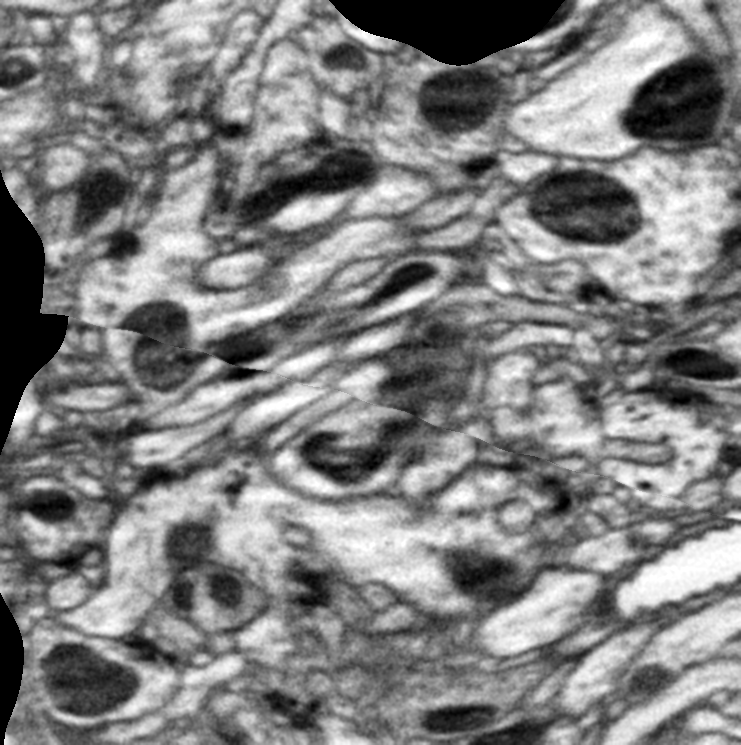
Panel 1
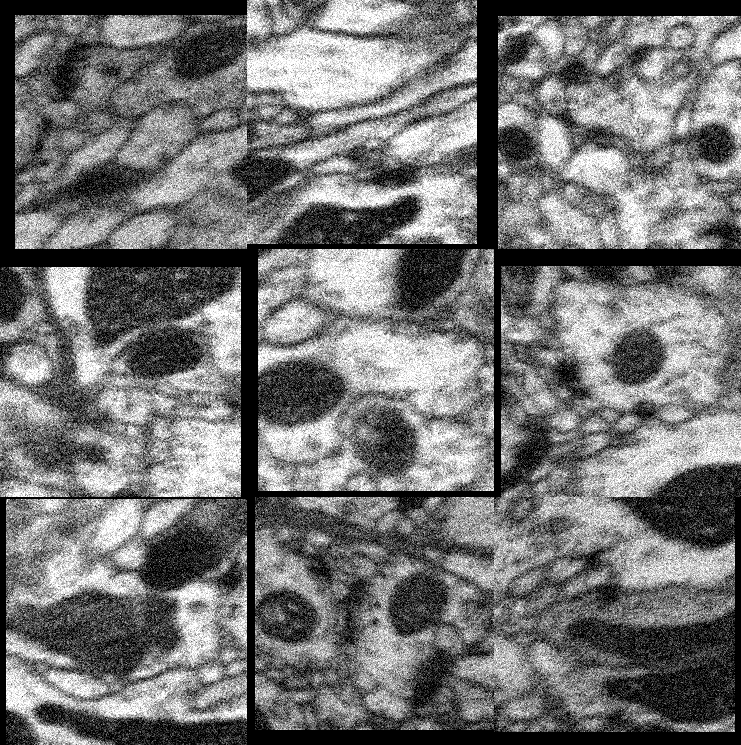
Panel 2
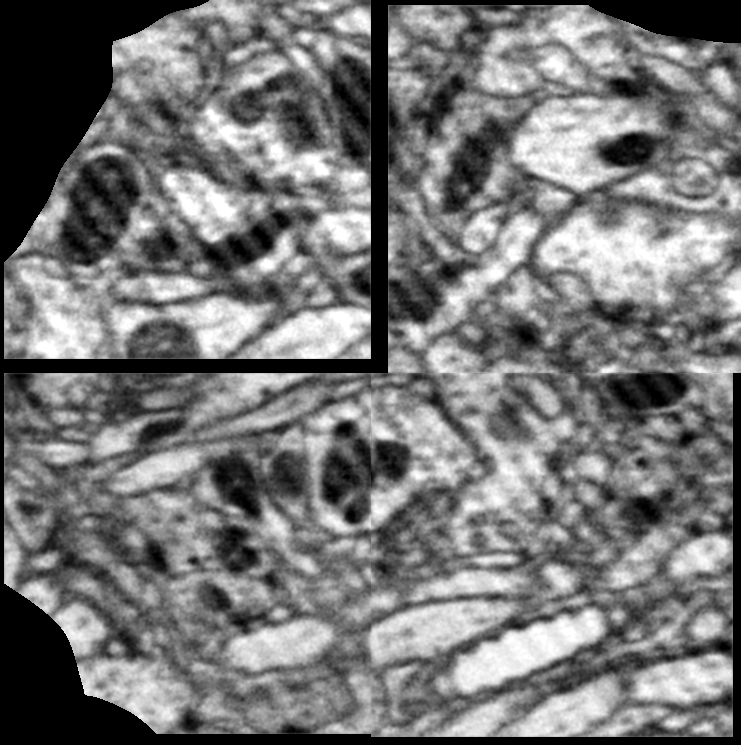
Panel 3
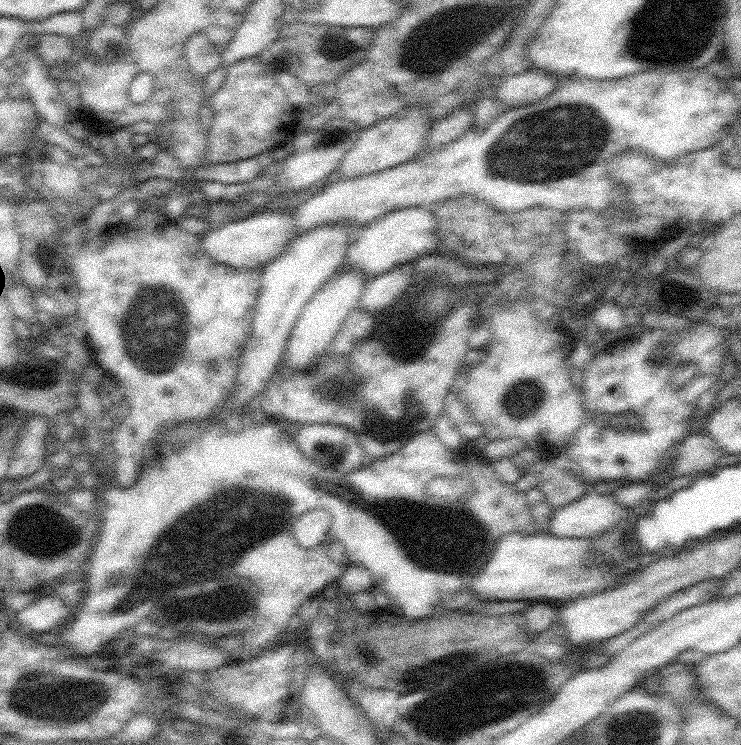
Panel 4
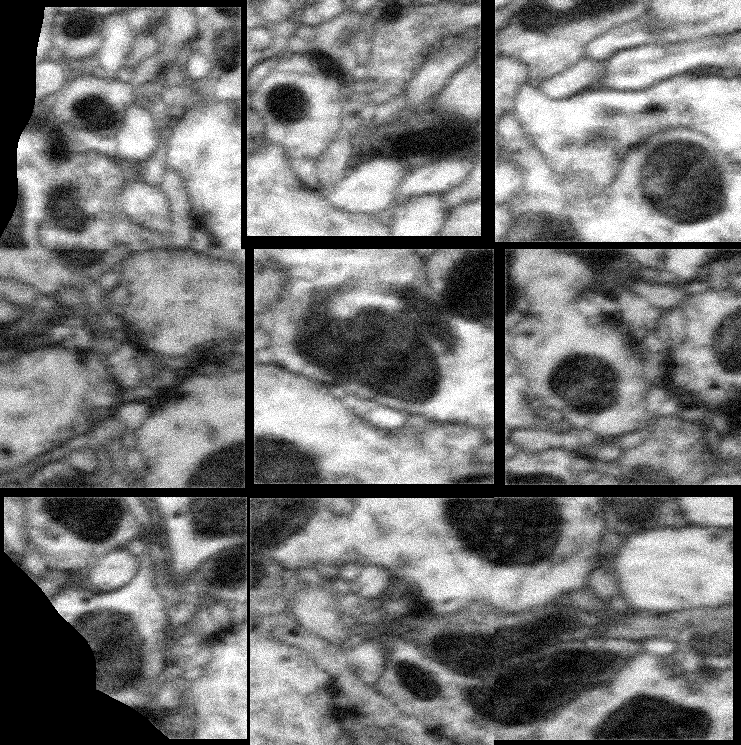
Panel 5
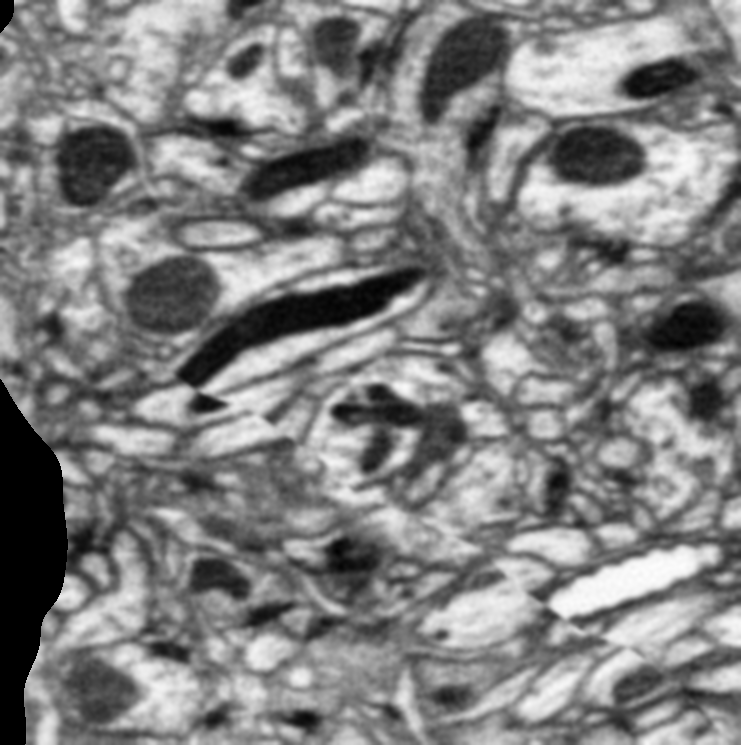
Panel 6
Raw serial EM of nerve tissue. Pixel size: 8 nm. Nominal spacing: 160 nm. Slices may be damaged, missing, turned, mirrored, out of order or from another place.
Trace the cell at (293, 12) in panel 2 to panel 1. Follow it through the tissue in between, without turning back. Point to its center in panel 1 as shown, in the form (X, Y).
(618, 515)

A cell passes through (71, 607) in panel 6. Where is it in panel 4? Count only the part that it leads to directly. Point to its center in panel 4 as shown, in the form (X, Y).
(47, 612)

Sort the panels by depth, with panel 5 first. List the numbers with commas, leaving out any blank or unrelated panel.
5, 2, 4, 1, 6, 3

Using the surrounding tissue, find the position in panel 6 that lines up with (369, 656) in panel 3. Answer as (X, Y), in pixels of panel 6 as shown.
(389, 651)

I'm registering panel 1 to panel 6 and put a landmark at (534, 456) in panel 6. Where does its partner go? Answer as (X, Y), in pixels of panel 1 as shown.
(544, 472)

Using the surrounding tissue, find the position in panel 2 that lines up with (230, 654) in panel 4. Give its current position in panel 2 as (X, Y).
(200, 404)

